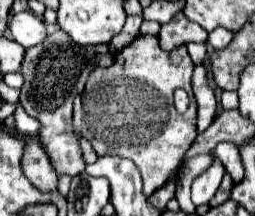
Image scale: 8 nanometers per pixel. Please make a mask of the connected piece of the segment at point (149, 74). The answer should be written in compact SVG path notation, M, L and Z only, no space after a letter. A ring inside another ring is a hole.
M139 35L133 43L129 43L115 55L115 61L111 67L107 67L107 69L97 67L91 71L91 75L87 79L81 101L85 107L85 121L89 123L91 133L93 133L93 137L89 141L99 157L117 155L117 157L131 159L143 177L143 193L153 193L163 183L167 183L167 179L181 165L185 151L191 147L191 143L197 137L197 105L193 99L193 91L191 91L193 69L195 69L195 65L185 47L177 47L173 51L163 51L159 47L157 37ZM177 87L181 87L189 93L189 109L185 113L177 113L177 109L173 105L173 91Z

